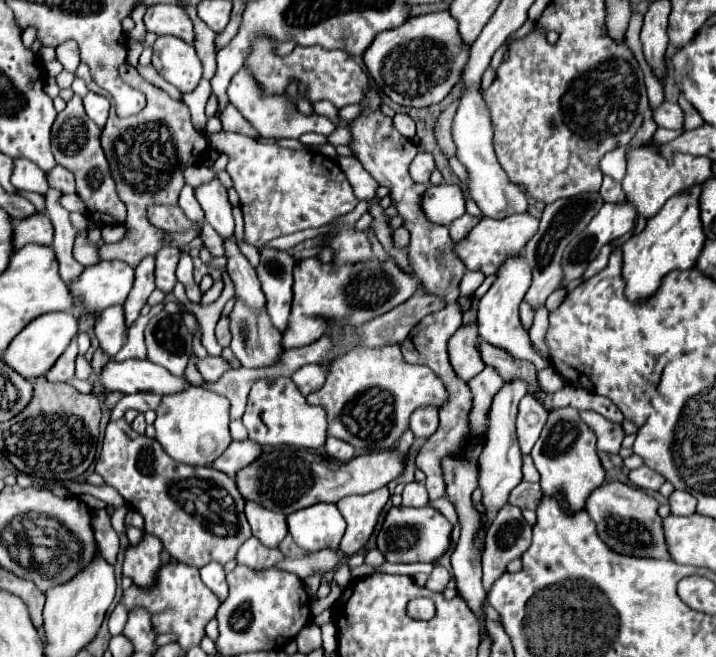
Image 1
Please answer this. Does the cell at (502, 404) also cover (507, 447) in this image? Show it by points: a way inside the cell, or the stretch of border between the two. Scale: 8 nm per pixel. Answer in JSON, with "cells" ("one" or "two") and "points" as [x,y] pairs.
{"cells":"one","points":[[502,426]]}

